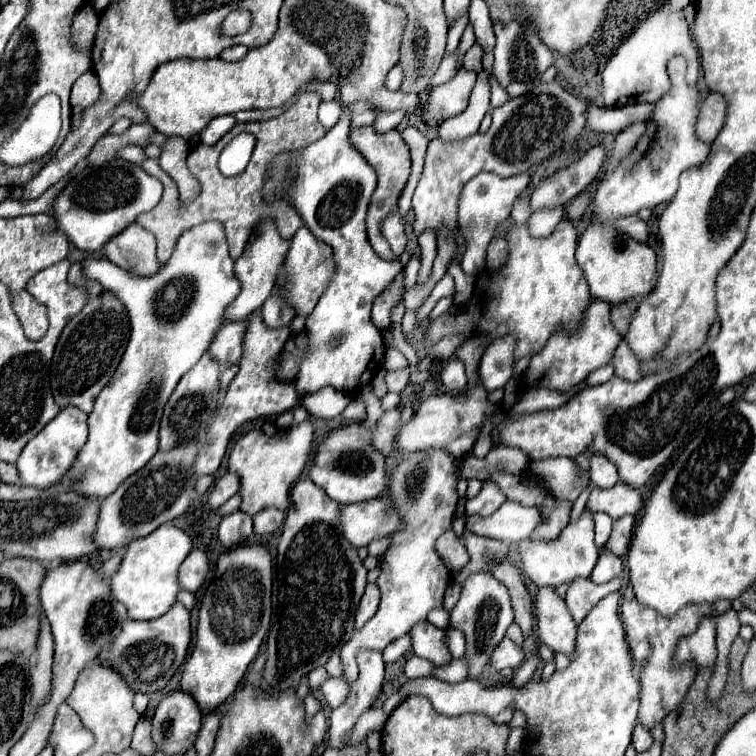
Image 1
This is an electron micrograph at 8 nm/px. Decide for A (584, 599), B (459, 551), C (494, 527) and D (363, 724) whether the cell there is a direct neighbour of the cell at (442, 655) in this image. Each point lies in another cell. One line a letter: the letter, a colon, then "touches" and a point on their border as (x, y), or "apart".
A: apart
B: apart
C: apart
D: apart

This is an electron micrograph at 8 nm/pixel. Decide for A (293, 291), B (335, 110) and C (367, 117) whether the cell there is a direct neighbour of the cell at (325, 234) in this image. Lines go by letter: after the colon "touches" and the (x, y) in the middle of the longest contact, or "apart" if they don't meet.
A: touches (334, 260)
B: touches (337, 121)
C: touches (350, 120)

